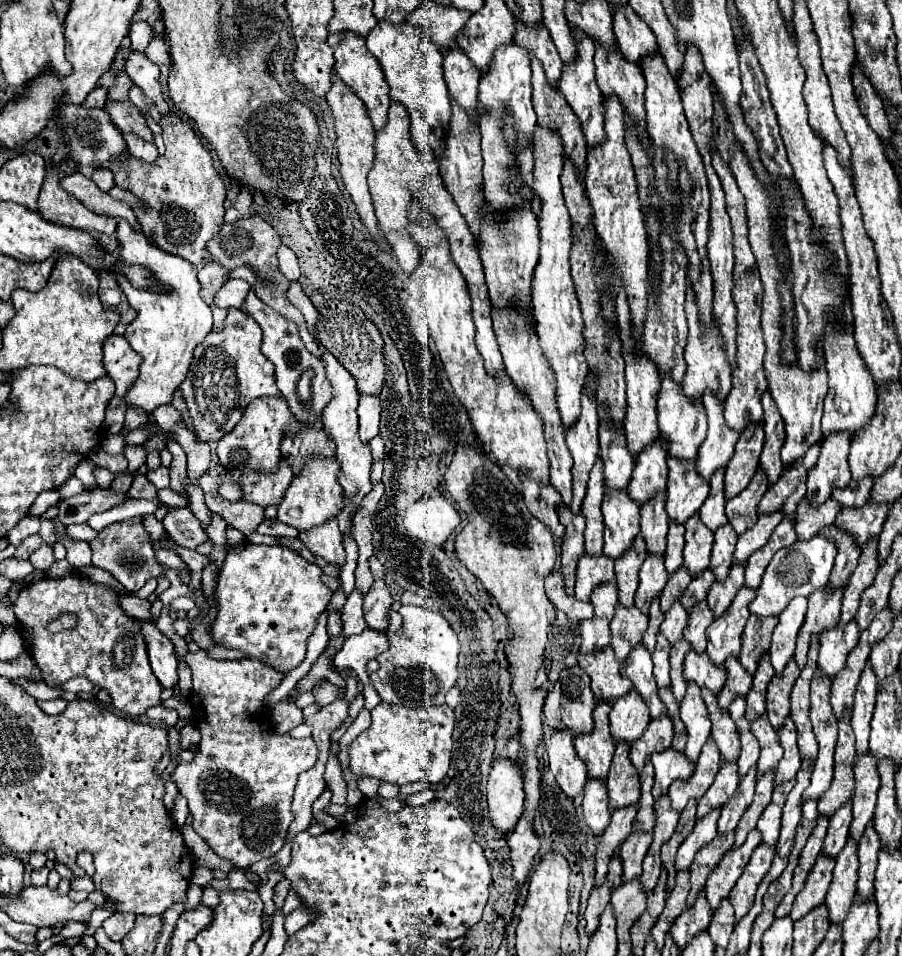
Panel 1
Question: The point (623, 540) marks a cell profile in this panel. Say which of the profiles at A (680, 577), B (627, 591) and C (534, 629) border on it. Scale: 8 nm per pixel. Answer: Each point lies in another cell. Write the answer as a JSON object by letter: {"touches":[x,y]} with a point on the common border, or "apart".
{"A":"apart","B":{"touches":[628,548]},"C":"apart"}

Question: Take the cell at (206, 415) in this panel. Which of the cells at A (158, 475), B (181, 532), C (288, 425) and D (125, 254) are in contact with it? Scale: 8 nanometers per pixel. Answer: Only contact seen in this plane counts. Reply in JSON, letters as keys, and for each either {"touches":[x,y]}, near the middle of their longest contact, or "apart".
{"A":"apart","B":"apart","C":{"touches":[245,407]},"D":{"touches":[192,357]}}

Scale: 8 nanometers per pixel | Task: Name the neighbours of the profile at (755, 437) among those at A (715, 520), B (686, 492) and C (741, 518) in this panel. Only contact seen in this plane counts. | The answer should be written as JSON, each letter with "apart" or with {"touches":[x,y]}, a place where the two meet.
{"A":{"touches":[723,485]},"B":"apart","C":{"touches":[745,487]}}

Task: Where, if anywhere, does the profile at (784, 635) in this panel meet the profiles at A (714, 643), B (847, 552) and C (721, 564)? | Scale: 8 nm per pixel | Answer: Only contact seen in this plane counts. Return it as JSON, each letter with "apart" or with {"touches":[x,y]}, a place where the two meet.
{"A":"apart","B":"apart","C":"apart"}

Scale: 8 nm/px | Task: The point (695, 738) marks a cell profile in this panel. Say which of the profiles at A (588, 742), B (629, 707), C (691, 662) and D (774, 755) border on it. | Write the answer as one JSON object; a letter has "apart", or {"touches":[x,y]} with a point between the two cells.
{"A":"apart","B":"apart","C":{"touches":[695,684]},"D":"apart"}

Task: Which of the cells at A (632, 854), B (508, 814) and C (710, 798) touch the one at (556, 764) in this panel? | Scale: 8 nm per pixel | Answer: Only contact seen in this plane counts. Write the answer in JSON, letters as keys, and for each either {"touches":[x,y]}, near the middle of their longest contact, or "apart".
{"A":"apart","B":"apart","C":"apart"}

